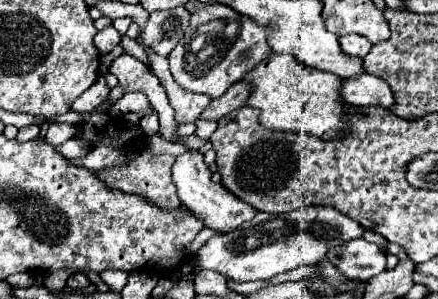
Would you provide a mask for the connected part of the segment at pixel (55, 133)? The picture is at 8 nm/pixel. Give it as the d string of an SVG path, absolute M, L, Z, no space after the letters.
M52 122L48 126L48 132L46 132L46 138L44 140L48 144L52 144L52 146L60 146L60 144L64 144L70 138L76 138L74 124L68 124L68 122Z

